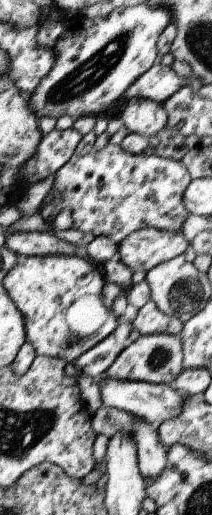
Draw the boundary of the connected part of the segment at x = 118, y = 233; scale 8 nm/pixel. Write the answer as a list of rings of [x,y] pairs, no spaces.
[[[110,143],[102,150],[94,146],[85,156],[75,154],[55,173],[53,200],[41,207],[38,214],[49,221],[69,208],[75,229],[92,232],[95,237],[104,235],[115,243],[146,227],[177,233],[190,216],[182,197],[192,180],[180,161],[130,154],[120,145]]]

